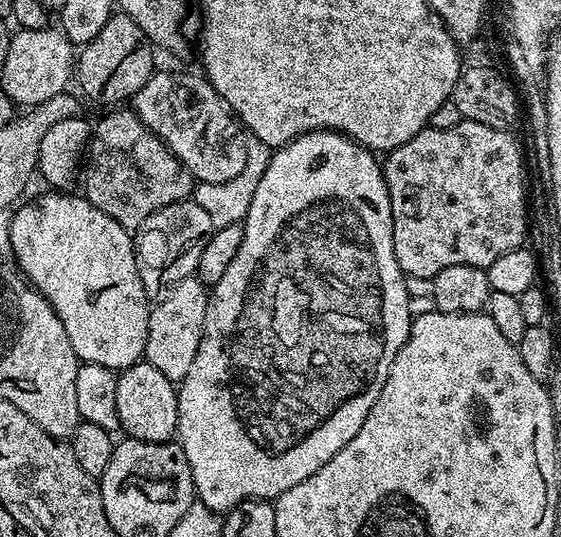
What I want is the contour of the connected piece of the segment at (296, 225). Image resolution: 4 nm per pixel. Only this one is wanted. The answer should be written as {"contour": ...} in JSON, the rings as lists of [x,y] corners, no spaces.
{"contour":[[[318,128],[315,132],[308,132],[302,136],[296,136],[290,144],[284,144],[282,148],[276,149],[269,157],[267,170],[263,170],[263,178],[259,178],[259,186],[255,186],[255,194],[251,194],[251,206],[247,210],[243,221],[243,242],[239,242],[239,250],[235,250],[235,258],[231,258],[231,266],[227,266],[227,271],[223,273],[223,278],[212,285],[209,294],[209,305],[205,311],[205,321],[203,322],[203,334],[199,342],[199,350],[195,354],[195,362],[191,362],[191,370],[187,370],[184,380],[180,381],[177,388],[177,434],[182,450],[187,454],[187,462],[191,466],[191,478],[195,489],[195,496],[198,501],[206,504],[211,511],[218,514],[229,512],[236,504],[244,500],[268,500],[276,501],[277,497],[282,496],[291,486],[299,486],[303,478],[311,478],[319,466],[327,466],[331,458],[355,434],[359,434],[359,426],[363,426],[363,418],[371,414],[371,406],[375,406],[375,398],[379,398],[379,390],[383,390],[383,382],[387,382],[387,374],[391,370],[391,362],[395,362],[395,354],[403,346],[403,342],[409,337],[409,325],[411,317],[409,315],[409,294],[405,285],[405,273],[401,271],[399,262],[395,258],[395,246],[393,245],[393,219],[391,218],[391,198],[385,185],[385,174],[383,164],[380,159],[370,149],[357,144],[350,136],[344,136],[342,132],[331,132],[328,128]]]}

